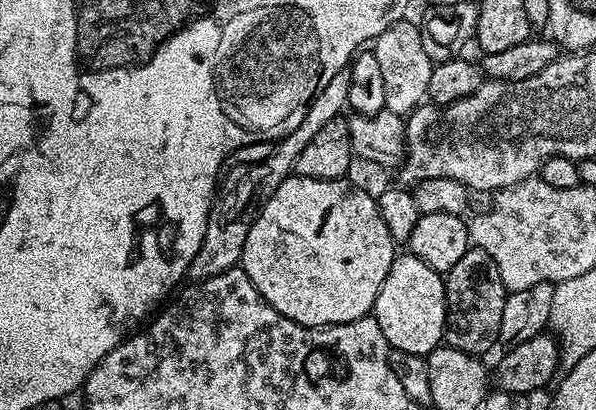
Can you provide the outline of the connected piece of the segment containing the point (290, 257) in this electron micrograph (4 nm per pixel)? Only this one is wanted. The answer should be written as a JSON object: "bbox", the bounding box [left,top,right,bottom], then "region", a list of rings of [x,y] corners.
{"bbox":[239,175,395,327],"region":[[[291,175],[267,199],[267,203],[261,209],[261,214],[255,219],[251,231],[247,231],[247,243],[243,247],[243,255],[239,262],[239,268],[245,273],[246,279],[259,291],[259,295],[279,315],[291,319],[300,325],[320,327],[323,325],[342,325],[351,323],[360,317],[368,317],[372,314],[373,304],[391,271],[391,263],[395,256],[395,242],[391,239],[391,231],[387,231],[387,223],[383,223],[383,215],[379,215],[376,196],[357,185],[352,185],[349,179],[324,181],[323,179],[311,179],[310,177],[298,177]]]}

